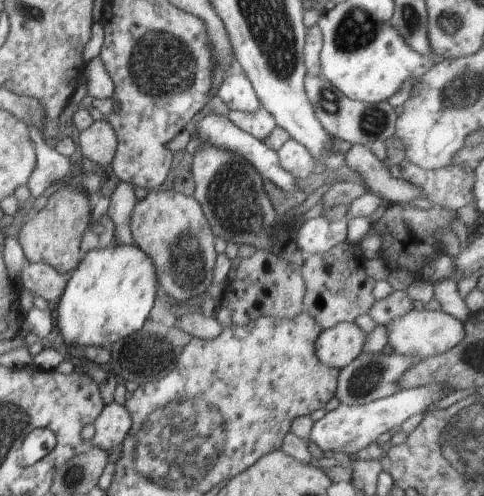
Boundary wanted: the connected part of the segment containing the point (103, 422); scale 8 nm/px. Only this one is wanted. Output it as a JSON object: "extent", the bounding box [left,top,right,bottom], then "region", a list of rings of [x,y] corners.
{"extent":[91,401,131,451],"region":[[[112,401],[105,405],[93,425],[95,436],[91,443],[94,447],[107,451],[126,438],[131,429],[131,416],[125,406]]]}

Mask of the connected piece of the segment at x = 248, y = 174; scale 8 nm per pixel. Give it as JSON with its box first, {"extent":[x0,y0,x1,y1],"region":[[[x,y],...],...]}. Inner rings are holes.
{"extent":[191,142,277,248],"region":[[[200,142],[198,152],[194,152],[191,168],[195,182],[193,197],[201,204],[204,216],[216,237],[222,237],[226,242],[235,242],[238,246],[266,248],[266,232],[270,224],[274,224],[277,214],[263,188],[263,178],[241,156],[242,154],[238,156],[234,152],[216,148],[208,142]]]}

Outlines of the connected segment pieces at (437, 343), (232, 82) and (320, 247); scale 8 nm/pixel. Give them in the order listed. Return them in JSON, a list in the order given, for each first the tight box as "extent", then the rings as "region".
[{"extent":[386,308,466,360],"region":[[[441,308],[435,311],[412,309],[408,314],[389,322],[386,328],[389,332],[389,344],[394,347],[395,353],[412,357],[415,360],[445,353],[446,350],[460,344],[466,336],[464,323],[446,314],[446,311]]]},{"extent":[217,66,261,113],"region":[[[237,66],[224,77],[217,95],[231,111],[251,113],[260,110],[261,107],[250,80]]]},{"extent":[297,216,347,257],"region":[[[323,216],[308,219],[297,235],[297,248],[305,257],[328,252],[347,240],[347,220],[330,222]]]}]

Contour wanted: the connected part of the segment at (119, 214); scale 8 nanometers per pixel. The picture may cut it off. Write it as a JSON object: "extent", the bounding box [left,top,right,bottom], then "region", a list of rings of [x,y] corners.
{"extent":[107,181,138,245],"region":[[[120,181],[110,197],[107,213],[115,224],[116,243],[134,245],[131,233],[131,216],[138,200],[134,187]]]}

